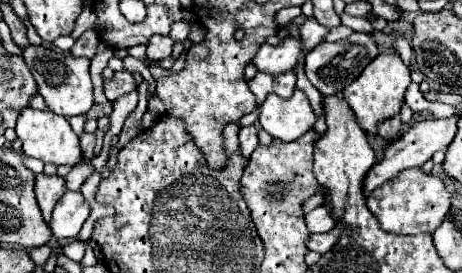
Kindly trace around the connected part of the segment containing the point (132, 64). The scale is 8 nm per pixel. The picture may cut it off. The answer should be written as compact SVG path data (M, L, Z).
M126 56L122 62L124 62L124 68L126 68L126 70L130 70L130 72L140 72L140 74L146 78L146 81L150 82L150 96L154 95L156 90L156 81L152 77L152 74L150 74L148 66L142 64L140 60L132 58L132 56Z

